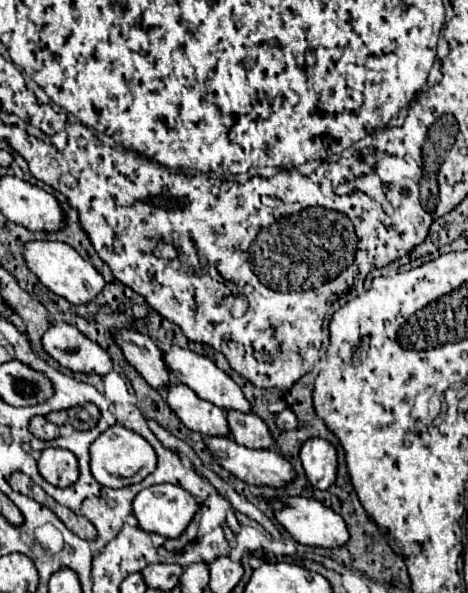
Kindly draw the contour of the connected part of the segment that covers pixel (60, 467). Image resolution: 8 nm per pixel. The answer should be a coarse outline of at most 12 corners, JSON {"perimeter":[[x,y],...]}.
{"perimeter":[[48,447],[38,471],[56,487],[78,479],[78,459],[68,449]]}

